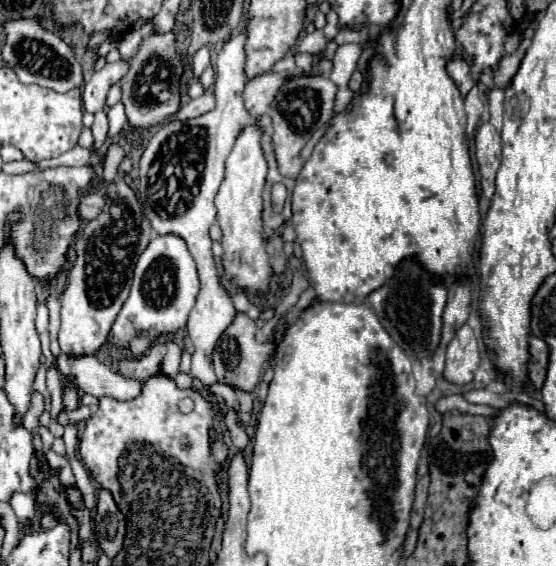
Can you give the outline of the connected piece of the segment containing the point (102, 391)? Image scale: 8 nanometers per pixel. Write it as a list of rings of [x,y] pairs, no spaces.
[[[57,356],[57,370],[81,392],[103,398],[111,396],[115,400],[131,400],[139,394],[139,382],[123,378],[111,372],[97,356]]]

